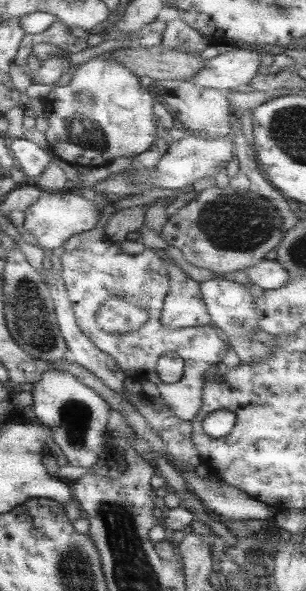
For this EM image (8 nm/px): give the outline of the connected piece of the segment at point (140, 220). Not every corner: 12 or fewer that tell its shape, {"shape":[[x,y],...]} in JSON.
{"shape":[[148,207],[118,211],[108,221],[108,237],[128,241],[146,227]]}

